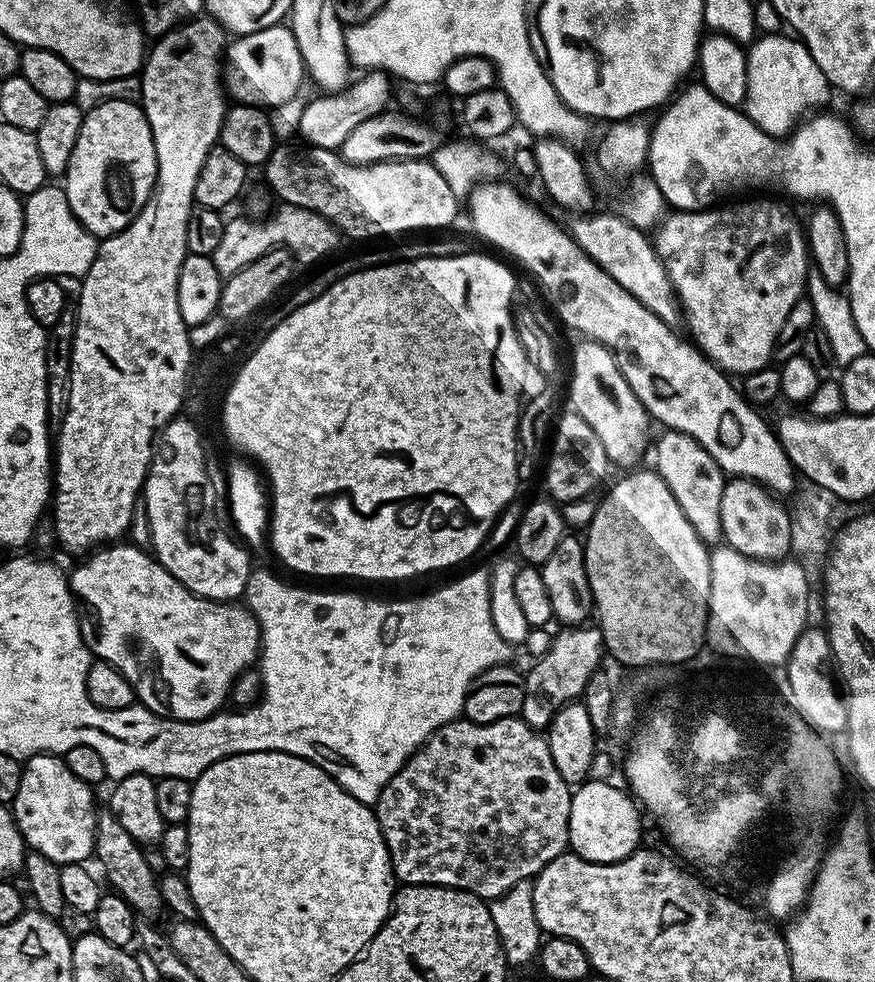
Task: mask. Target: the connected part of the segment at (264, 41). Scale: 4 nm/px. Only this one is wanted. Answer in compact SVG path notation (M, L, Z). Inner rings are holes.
M283 23L270 26L266 30L258 30L254 34L246 34L245 36L235 37L235 39L233 39L231 43L227 45L226 92L233 101L239 102L241 104L254 104L265 110L275 110L276 108L282 106L283 103L290 102L294 97L301 95L302 89L300 89L300 87L303 86L304 80L306 84L306 69L304 67L304 59L302 58L302 54L298 50L298 42L294 42L294 34L292 33L291 27L285 26Z

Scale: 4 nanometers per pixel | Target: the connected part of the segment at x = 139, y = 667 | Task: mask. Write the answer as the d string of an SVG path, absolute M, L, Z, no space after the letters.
M113 542L85 555L81 560L84 561L73 572L70 572L70 583L73 597L82 605L80 633L85 644L90 646L95 659L105 660L113 664L128 679L130 686L136 691L137 701L158 716L167 716L174 720L205 720L207 716L215 716L217 712L221 711L229 703L229 692L237 676L251 669L258 660L260 627L247 607L236 602L207 600L201 596L195 596L189 588L182 586L182 582L178 582L178 578L174 578L174 574L170 574L160 565L160 561L156 559L155 555L149 554L145 549L136 547L131 542Z

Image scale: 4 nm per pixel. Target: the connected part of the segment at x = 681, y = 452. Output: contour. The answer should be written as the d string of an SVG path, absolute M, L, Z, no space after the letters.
M671 430L661 431L660 441L655 441L656 464L654 471L670 486L670 494L674 494L674 502L682 506L682 514L694 526L694 534L702 538L709 546L716 546L723 541L722 534L722 490L726 483L726 473L720 469L718 462L710 458L710 454L690 434L682 434Z

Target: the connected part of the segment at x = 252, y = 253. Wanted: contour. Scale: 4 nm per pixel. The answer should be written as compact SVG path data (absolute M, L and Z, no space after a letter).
M284 204L276 213L263 218L236 216L229 219L222 230L220 245L214 249L212 261L222 278L238 274L238 270L246 270L250 262L258 262L262 254L270 254L275 248L287 248L292 253L295 263L319 265L323 256L328 256L342 240L341 233L322 214L314 210L300 209L298 206Z

